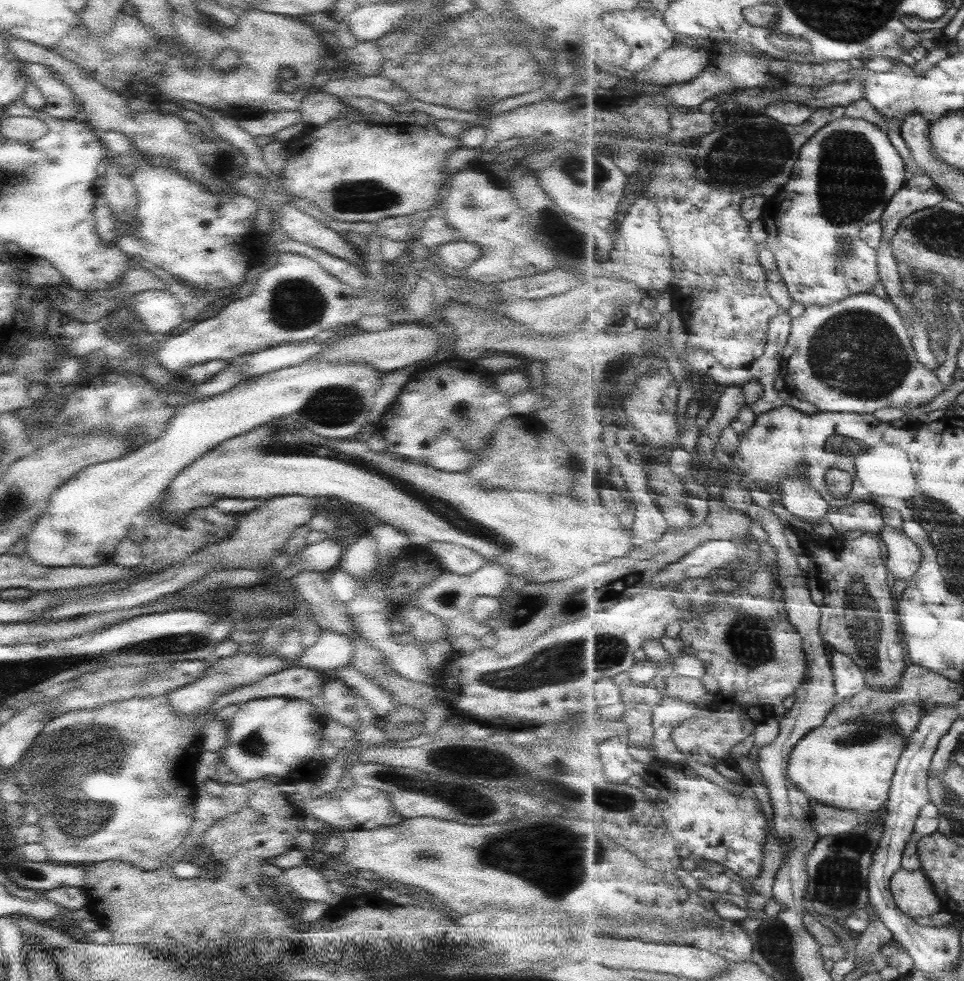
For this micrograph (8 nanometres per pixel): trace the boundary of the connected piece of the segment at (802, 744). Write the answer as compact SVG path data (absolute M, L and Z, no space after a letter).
M847 721L840 725L818 726L805 735L791 751L787 774L789 780L813 800L839 809L865 814L884 811L899 759L907 742L901 734L879 730L871 722Z

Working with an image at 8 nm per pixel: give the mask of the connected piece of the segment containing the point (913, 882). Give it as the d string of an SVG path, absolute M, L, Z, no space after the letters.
M901 868L891 878L890 888L898 907L911 918L933 916L942 910L938 890L921 868L916 871Z

